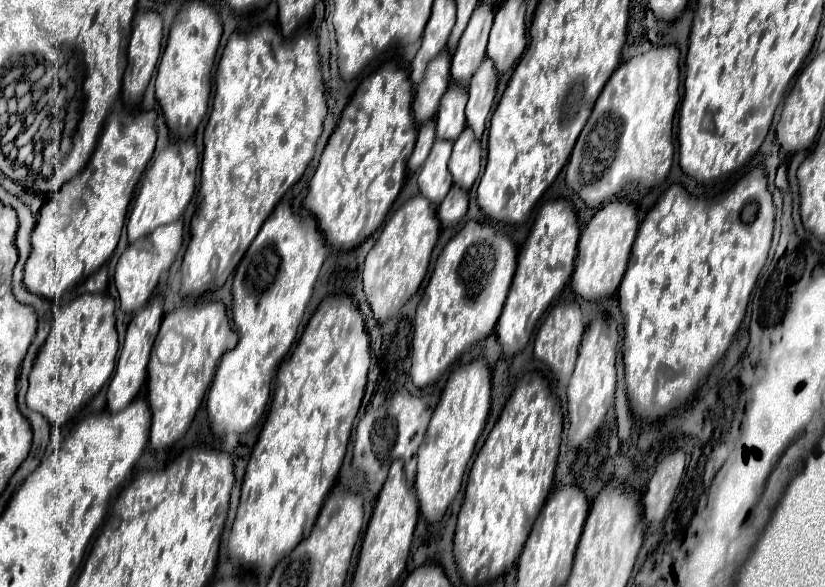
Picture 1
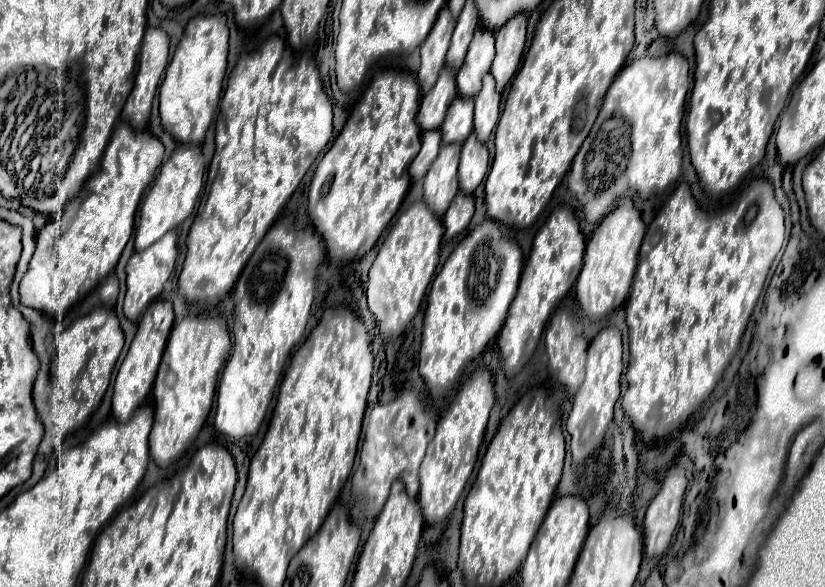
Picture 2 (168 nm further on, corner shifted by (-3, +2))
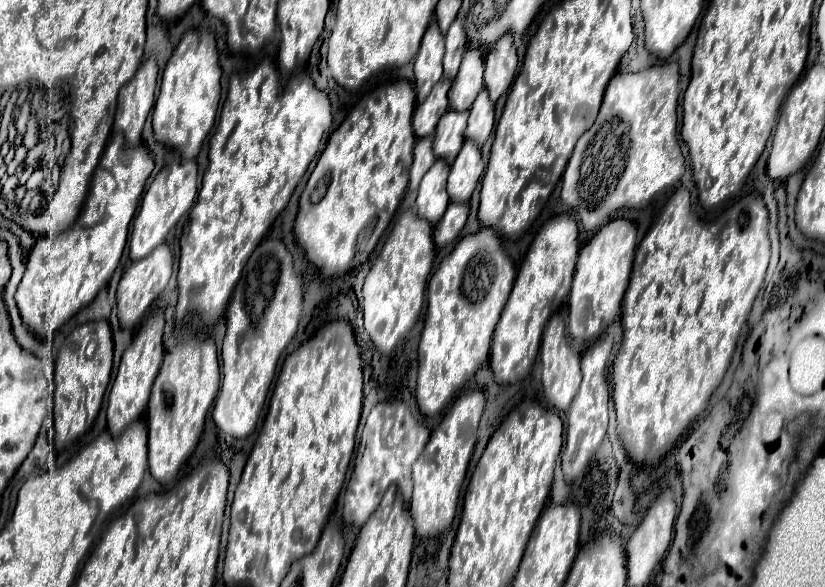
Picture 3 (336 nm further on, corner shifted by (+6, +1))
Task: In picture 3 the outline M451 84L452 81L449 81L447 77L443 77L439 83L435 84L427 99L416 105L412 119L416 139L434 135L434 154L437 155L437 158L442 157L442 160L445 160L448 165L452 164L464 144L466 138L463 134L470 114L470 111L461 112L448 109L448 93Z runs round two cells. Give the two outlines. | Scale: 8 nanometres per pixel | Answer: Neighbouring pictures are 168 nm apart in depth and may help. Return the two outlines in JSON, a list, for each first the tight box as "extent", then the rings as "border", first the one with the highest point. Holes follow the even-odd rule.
[{"extent":[412,77,452,139],"border":[[[443,77],[431,89],[427,99],[416,105],[412,119],[412,127],[414,134],[416,134],[416,139],[434,135],[440,116],[448,112],[448,93],[451,84],[452,81],[449,81],[447,77]]]},{"extent":[434,109,470,165],"border":[[[448,109],[447,113],[440,116],[434,133],[434,154],[442,157],[448,165],[452,164],[456,155],[462,148],[465,137],[465,127],[469,119],[470,111],[455,111]]]}]

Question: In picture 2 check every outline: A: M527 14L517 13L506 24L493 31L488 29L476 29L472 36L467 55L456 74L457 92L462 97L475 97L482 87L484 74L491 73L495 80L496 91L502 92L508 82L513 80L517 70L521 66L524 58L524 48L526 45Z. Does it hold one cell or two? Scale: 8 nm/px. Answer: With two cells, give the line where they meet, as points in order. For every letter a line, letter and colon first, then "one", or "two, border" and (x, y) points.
A: two, border (493, 32), (494, 55), (489, 72)

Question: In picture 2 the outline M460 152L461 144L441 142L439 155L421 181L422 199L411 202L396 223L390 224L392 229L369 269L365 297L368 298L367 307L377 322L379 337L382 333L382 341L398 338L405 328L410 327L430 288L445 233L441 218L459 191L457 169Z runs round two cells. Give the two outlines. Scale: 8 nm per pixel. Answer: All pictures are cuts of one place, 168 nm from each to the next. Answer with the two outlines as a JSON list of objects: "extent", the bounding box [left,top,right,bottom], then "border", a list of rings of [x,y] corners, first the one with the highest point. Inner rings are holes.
[{"extent":[421,142,461,218],"border":[[[441,142],[439,155],[421,181],[422,199],[437,217],[442,218],[459,191],[457,169],[461,144]]]},{"extent":[365,199,445,341],"border":[[[423,199],[411,202],[407,208],[396,223],[390,224],[392,229],[378,249],[365,289],[367,307],[377,322],[379,337],[382,333],[382,341],[398,338],[405,328],[410,327],[433,280],[445,233],[443,221]]]}]

